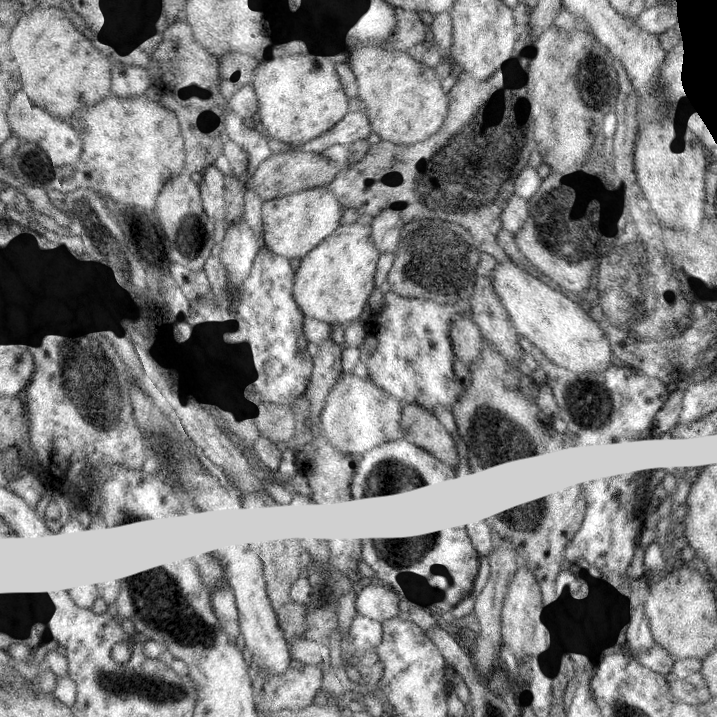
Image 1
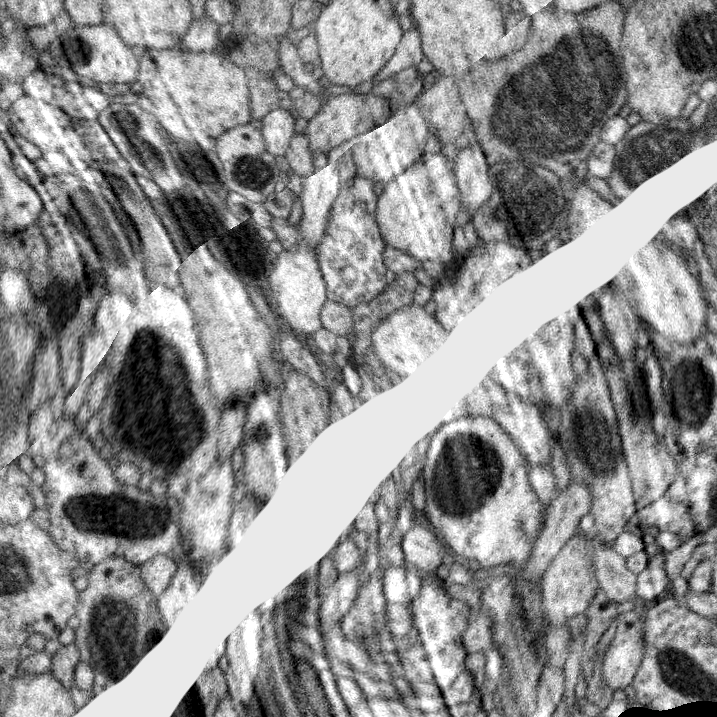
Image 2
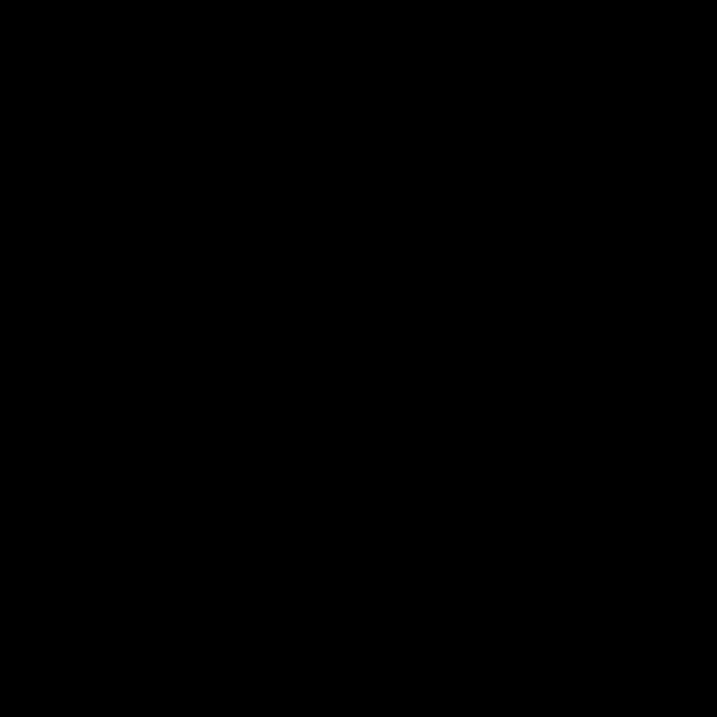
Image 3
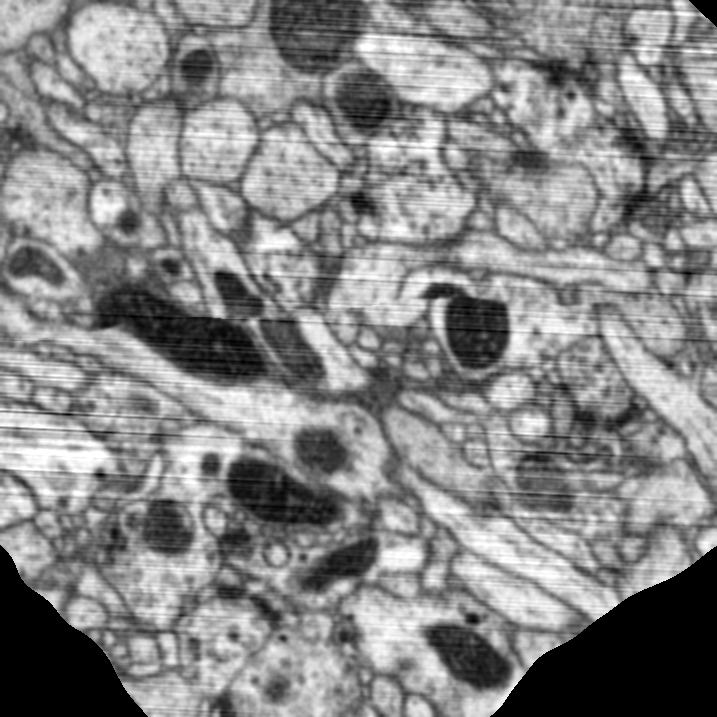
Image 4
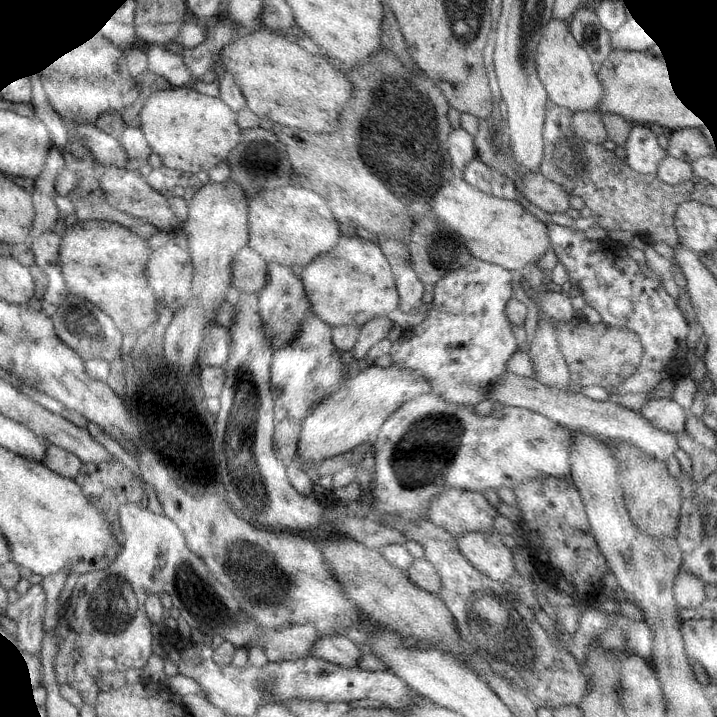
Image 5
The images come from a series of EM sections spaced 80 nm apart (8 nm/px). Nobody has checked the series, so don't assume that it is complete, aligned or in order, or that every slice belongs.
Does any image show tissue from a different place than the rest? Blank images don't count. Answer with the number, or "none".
none

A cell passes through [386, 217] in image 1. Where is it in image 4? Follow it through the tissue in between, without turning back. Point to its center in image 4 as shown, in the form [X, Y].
[318, 126]

